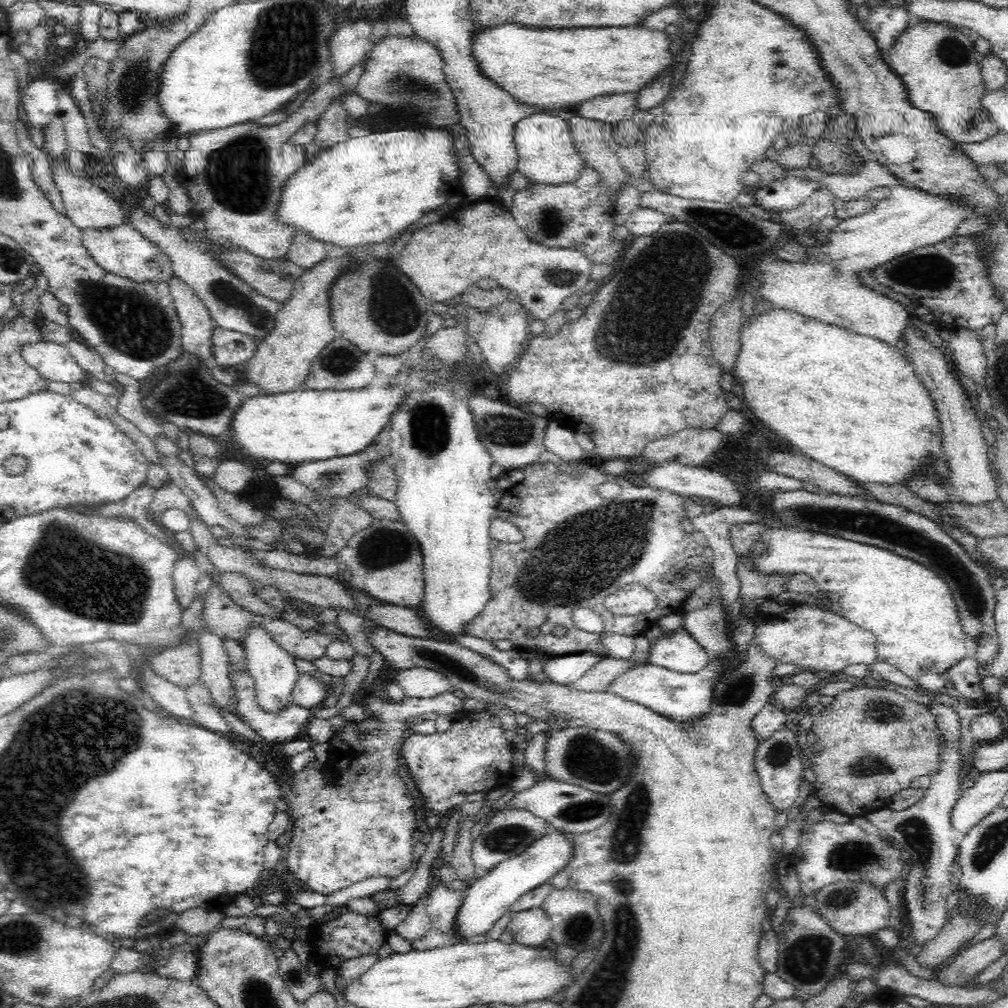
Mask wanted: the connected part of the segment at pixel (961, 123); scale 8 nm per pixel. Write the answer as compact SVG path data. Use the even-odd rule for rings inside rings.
M915 19L892 44L886 63L902 80L910 104L930 113L940 133L960 145L983 142L998 134L991 114L981 105L986 85L978 57L975 43L968 34L949 28L945 23Z

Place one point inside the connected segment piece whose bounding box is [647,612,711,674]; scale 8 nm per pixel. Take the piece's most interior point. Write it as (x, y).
(676, 650)

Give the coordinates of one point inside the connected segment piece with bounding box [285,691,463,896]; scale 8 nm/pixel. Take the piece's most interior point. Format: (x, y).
(360, 823)

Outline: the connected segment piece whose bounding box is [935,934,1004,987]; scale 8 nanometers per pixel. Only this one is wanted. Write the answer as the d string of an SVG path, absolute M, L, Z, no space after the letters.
M996 934L978 941L964 948L950 965L937 972L935 978L946 986L964 987L966 981L1002 956L1002 948L1004 945Z

